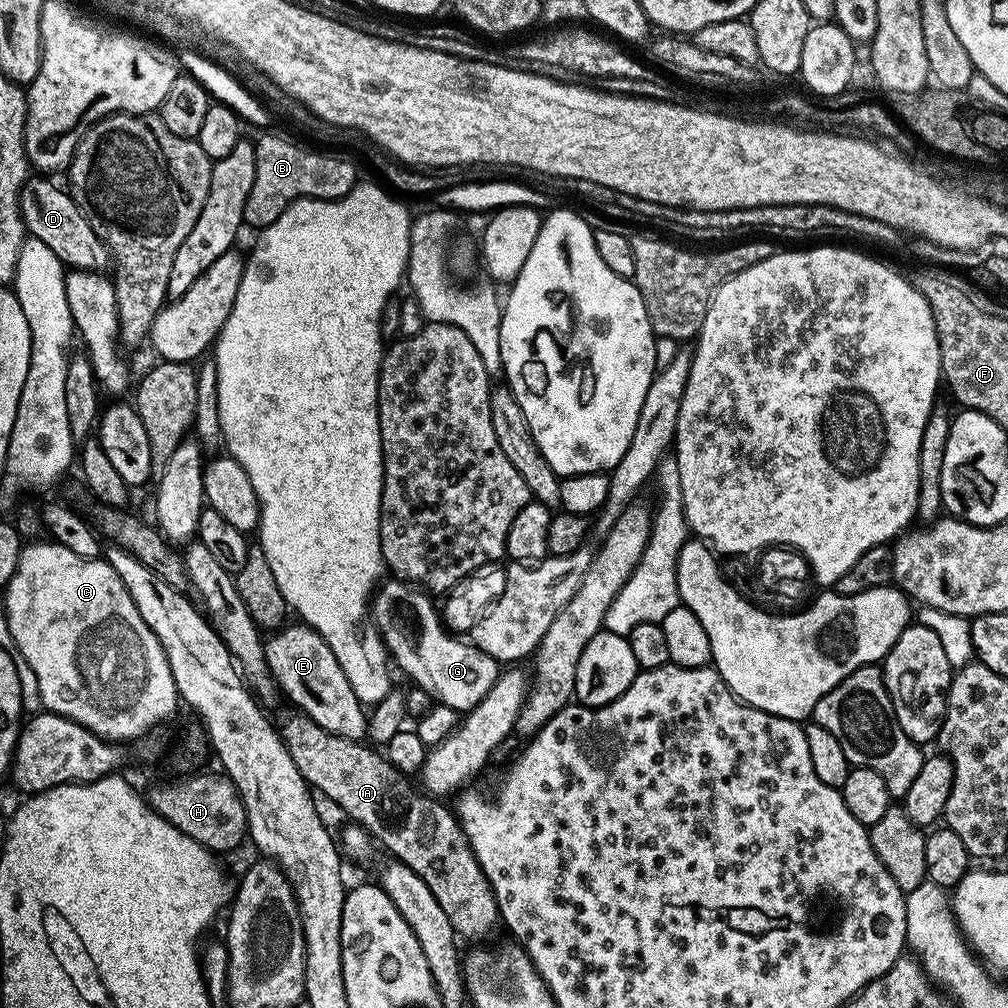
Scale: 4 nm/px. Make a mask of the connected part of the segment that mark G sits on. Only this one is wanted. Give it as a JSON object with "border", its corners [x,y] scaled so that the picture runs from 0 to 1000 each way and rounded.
{"border":[[[385,573],[368,592],[367,611],[392,662],[394,659],[412,682],[422,683],[430,695],[442,699],[453,708],[462,708],[486,688],[498,663],[469,638],[445,626],[428,594],[430,592],[416,582],[396,573]]]}

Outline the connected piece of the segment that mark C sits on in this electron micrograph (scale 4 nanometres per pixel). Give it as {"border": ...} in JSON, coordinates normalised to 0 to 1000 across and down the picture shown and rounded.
{"border":[[[55,538],[25,539],[20,545],[18,565],[14,565],[3,591],[2,603],[8,608],[8,624],[16,638],[16,646],[22,649],[22,653],[26,653],[30,665],[34,665],[34,673],[38,673],[40,697],[47,705],[69,712],[73,716],[85,720],[85,724],[97,728],[102,734],[112,736],[135,734],[138,730],[143,729],[146,731],[148,729],[146,726],[150,722],[157,721],[162,714],[167,714],[174,708],[177,688],[173,669],[169,665],[169,657],[165,653],[157,633],[149,625],[149,621],[145,621],[145,617],[141,617],[141,609],[137,609],[137,601],[133,601],[133,593],[129,593],[125,581],[121,581],[121,573],[117,573],[114,565],[107,561],[106,555],[82,556],[77,554],[77,550],[73,550],[73,546]]]}

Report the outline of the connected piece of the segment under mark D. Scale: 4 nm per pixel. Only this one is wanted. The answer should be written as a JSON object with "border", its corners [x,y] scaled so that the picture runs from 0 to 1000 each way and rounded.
{"border":[[[30,177],[24,182],[24,188],[20,189],[20,211],[24,217],[24,225],[27,233],[33,238],[43,240],[50,244],[54,252],[68,267],[81,270],[106,271],[109,266],[109,251],[107,245],[93,232],[89,220],[79,210],[74,198],[66,189],[63,190],[56,183],[51,183],[51,178]]]}

